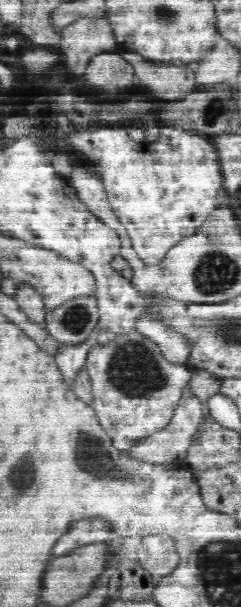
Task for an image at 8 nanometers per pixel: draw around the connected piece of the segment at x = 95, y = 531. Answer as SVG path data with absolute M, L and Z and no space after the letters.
M82 519L78 521L72 521L70 523L70 530L66 531L66 534L54 544L52 547L52 552L54 552L53 556L64 556L68 554L68 552L72 552L75 548L80 546L84 546L86 544L90 544L90 542L104 542L109 541L110 538L114 536L112 532L110 532L112 528L106 524L106 521L102 519Z

